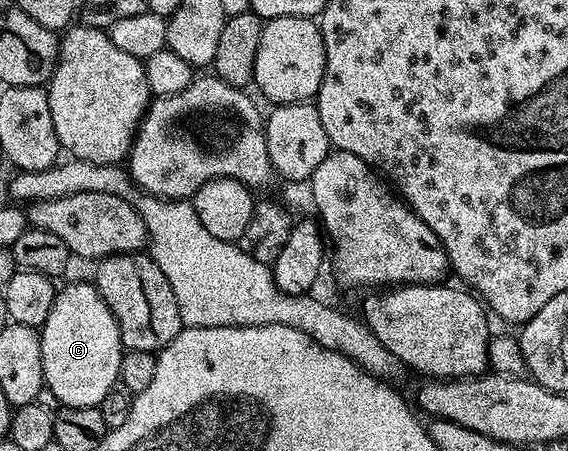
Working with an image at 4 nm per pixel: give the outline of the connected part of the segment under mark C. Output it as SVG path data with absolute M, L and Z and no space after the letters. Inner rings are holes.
M90 280L75 281L56 292L49 319L41 326L43 383L63 407L97 407L119 381L125 350L113 311Z

